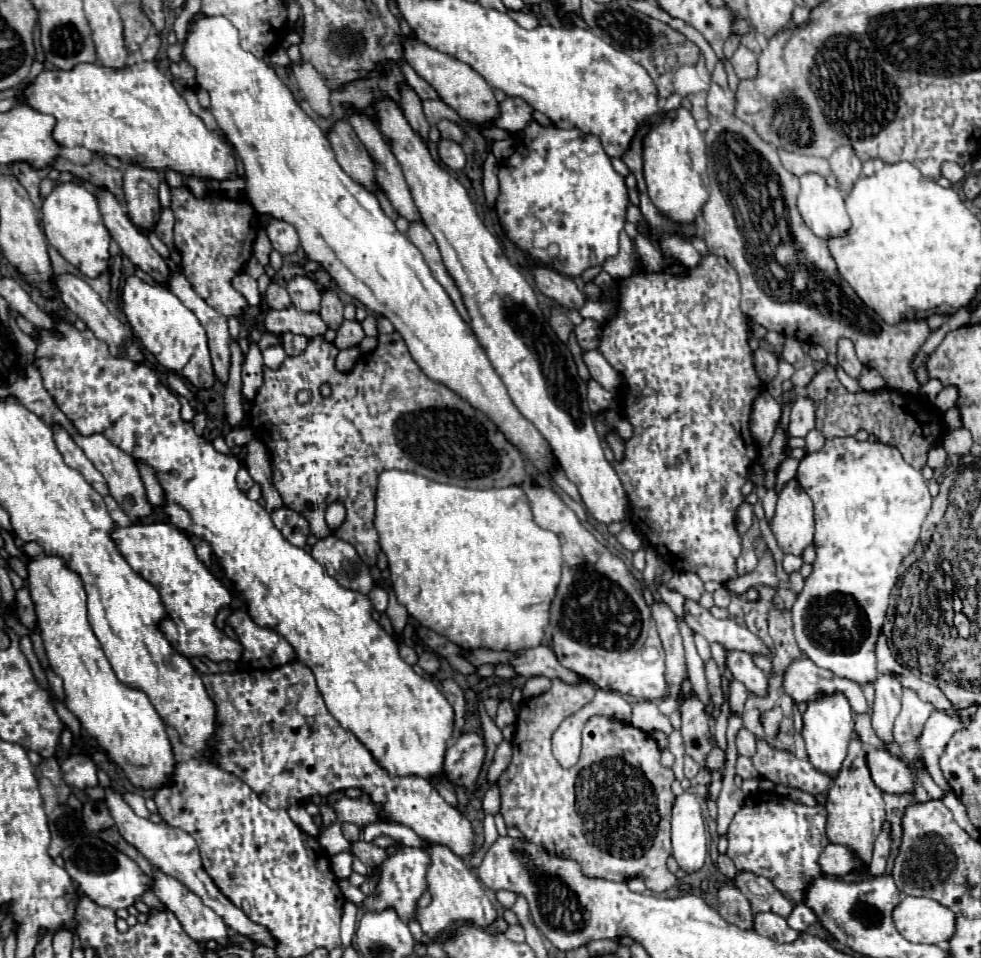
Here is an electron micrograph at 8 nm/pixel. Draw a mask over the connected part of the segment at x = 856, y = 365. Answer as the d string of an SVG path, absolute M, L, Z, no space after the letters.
M839 340L839 348L837 348L837 360L839 360L839 366L855 380L859 380L861 376L861 370L863 370L863 364L857 360L855 356L855 350L853 350L853 342L851 340Z

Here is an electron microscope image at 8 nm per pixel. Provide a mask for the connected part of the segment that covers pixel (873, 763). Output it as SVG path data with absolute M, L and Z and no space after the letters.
M869 750L867 766L877 788L889 794L913 792L911 766L899 758L893 758L887 750Z

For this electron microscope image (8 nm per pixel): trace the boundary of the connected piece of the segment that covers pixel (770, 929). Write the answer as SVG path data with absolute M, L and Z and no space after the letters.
M757 912L753 920L753 930L761 936L773 938L775 942L793 942L799 936L797 930L787 926L783 916L773 912Z

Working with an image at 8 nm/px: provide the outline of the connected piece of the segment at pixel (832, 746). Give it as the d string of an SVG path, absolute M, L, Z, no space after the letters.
M841 692L821 694L817 700L807 704L807 710L803 714L803 738L805 738L809 760L817 770L829 776L835 776L839 772L841 762L847 756L847 744L853 732L851 720L853 720L853 712L851 712L849 700Z

